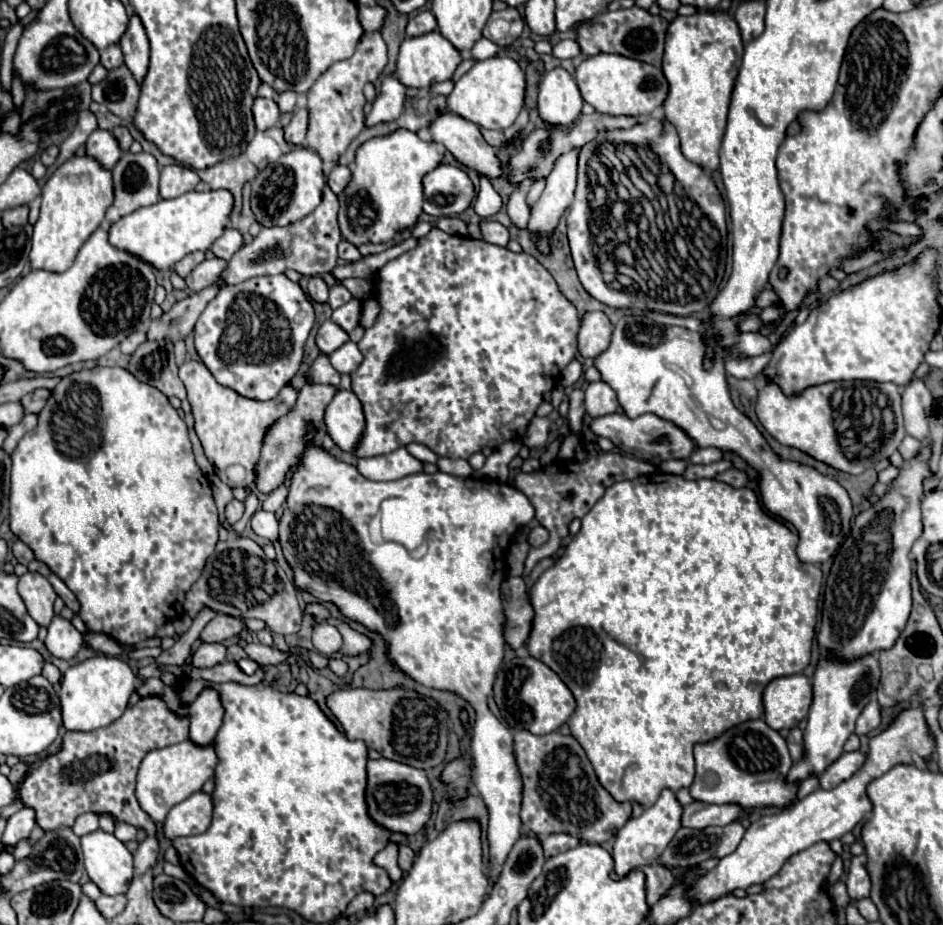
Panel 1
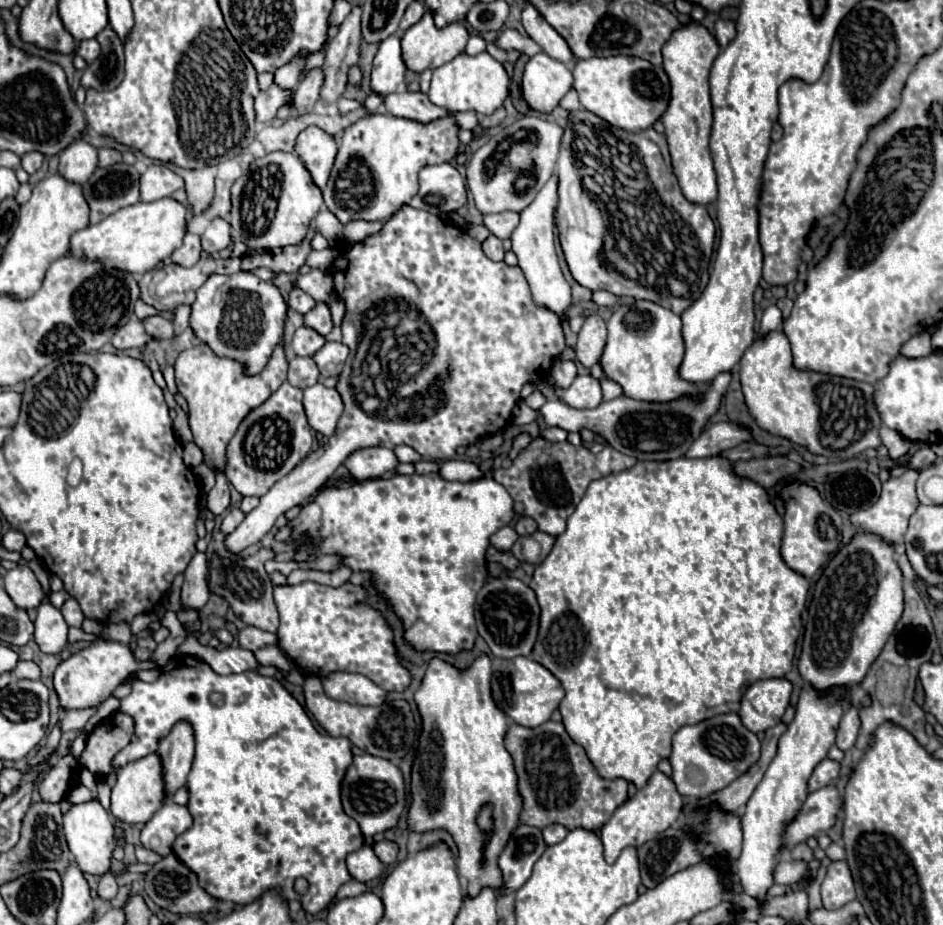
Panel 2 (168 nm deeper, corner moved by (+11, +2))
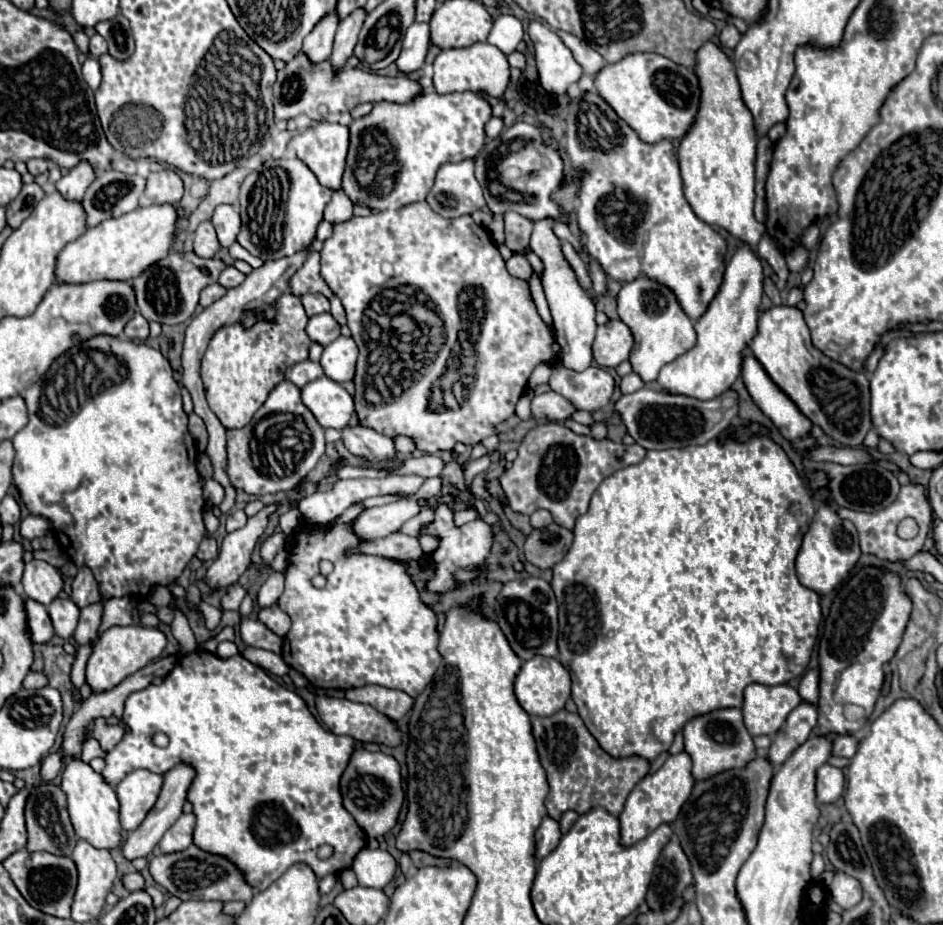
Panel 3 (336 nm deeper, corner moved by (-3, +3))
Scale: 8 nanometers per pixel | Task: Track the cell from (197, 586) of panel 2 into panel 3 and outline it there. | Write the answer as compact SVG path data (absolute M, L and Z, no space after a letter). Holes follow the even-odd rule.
M205 536L203 542L201 542L201 546L199 546L199 550L197 550L197 558L199 558L201 562L209 562L209 560L215 560L217 554L219 554L217 542L215 542L213 538L207 538L207 536Z

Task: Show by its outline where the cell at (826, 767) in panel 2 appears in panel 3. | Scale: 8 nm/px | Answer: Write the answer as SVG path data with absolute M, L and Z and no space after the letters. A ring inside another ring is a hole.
M823 764L817 770L817 800L823 804L835 802L845 788L845 776L841 768L835 768L831 764Z

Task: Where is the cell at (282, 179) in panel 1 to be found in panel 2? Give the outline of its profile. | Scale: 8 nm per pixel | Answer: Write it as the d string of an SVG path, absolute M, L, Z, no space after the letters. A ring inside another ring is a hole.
M285 151L269 153L243 171L231 187L231 227L233 241L241 241L249 251L297 245L305 239L313 217L323 207L319 187L313 183L303 161Z

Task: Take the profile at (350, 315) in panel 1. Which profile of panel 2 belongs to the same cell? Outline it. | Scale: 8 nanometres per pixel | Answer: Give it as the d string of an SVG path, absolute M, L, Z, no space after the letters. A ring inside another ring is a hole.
M317 303L313 307L313 311L305 313L303 315L303 325L317 331L319 335L327 335L331 329L333 329L333 323L331 323L331 313L329 313L329 307L325 303Z

